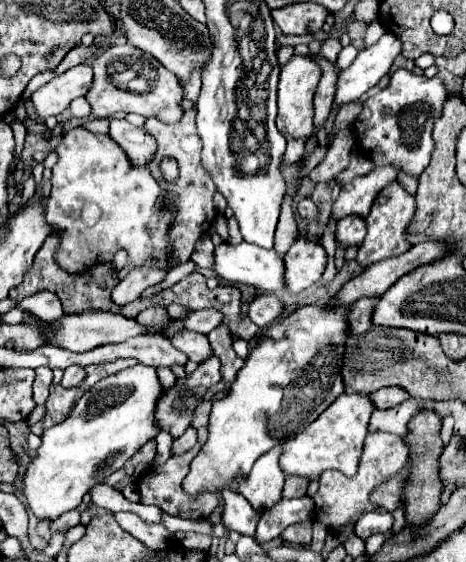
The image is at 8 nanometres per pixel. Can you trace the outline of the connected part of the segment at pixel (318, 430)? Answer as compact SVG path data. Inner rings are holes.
M341 394L305 432L283 442L283 454L279 464L283 472L307 476L315 480L323 470L341 470L353 476L363 454L363 442L369 432L369 418L375 412L375 404L367 394Z

